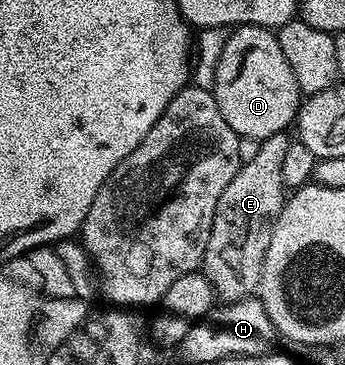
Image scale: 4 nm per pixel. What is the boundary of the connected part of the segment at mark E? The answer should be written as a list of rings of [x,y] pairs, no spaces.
[[[284,133],[261,139],[255,158],[241,162],[238,173],[234,173],[234,181],[230,181],[230,185],[226,185],[226,189],[222,192],[222,197],[218,197],[218,205],[210,229],[210,241],[206,245],[204,254],[202,273],[210,281],[210,285],[216,288],[217,296],[224,303],[247,299],[259,292],[262,265],[266,261],[266,249],[270,249],[270,233],[274,233],[278,213],[284,207],[286,198],[286,188],[282,181],[282,160],[289,142],[289,136]]]

